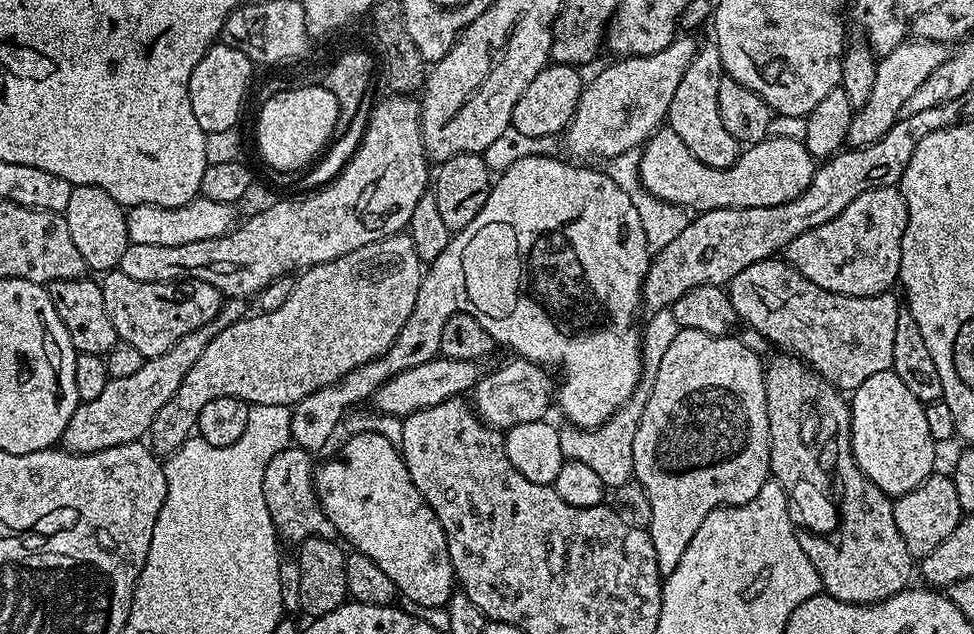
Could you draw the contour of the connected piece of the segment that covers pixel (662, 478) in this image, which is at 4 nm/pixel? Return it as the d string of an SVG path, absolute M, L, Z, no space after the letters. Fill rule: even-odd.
M679 329L674 334L674 342L666 354L662 354L662 362L658 366L655 376L651 377L648 388L648 401L644 404L642 418L634 430L632 439L632 472L635 479L640 481L650 498L650 526L646 529L648 537L654 542L654 554L658 554L658 570L661 577L667 578L678 566L682 554L686 554L686 546L690 546L690 538L694 538L698 526L713 512L715 508L723 508L733 504L749 504L762 490L762 486L770 478L770 418L766 408L766 382L764 381L765 361L756 357L752 348L747 348L740 340L735 340L735 335L711 336L702 334L702 330Z

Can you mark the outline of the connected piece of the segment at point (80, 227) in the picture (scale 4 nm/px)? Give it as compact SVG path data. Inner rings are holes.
M77 184L72 187L64 215L67 218L74 246L82 254L85 265L91 271L92 269L98 270L97 273L100 274L113 271L119 265L122 253L130 242L126 230L126 212L123 205L118 204L101 187Z

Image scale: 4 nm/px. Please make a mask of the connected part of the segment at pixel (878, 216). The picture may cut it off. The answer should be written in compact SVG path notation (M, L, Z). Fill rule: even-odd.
M899 187L866 190L866 194L858 194L858 198L854 198L854 202L850 202L850 206L846 206L838 218L830 218L830 222L814 230L806 230L806 234L798 234L798 238L794 238L794 242L787 246L787 263L798 270L798 274L810 278L814 286L822 286L822 290L830 290L834 294L877 296L892 292L900 278L902 234L907 221L906 198L900 193Z

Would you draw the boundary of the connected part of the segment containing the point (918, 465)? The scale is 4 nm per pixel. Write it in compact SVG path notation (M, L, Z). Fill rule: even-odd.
M891 370L866 378L866 382L862 382L862 386L851 393L852 453L862 474L866 474L866 478L870 478L878 490L890 497L895 498L914 490L926 477L933 475L938 441L930 434L924 406L923 402L914 398L914 394L910 394L910 389L903 384L902 378L898 378L898 374Z

